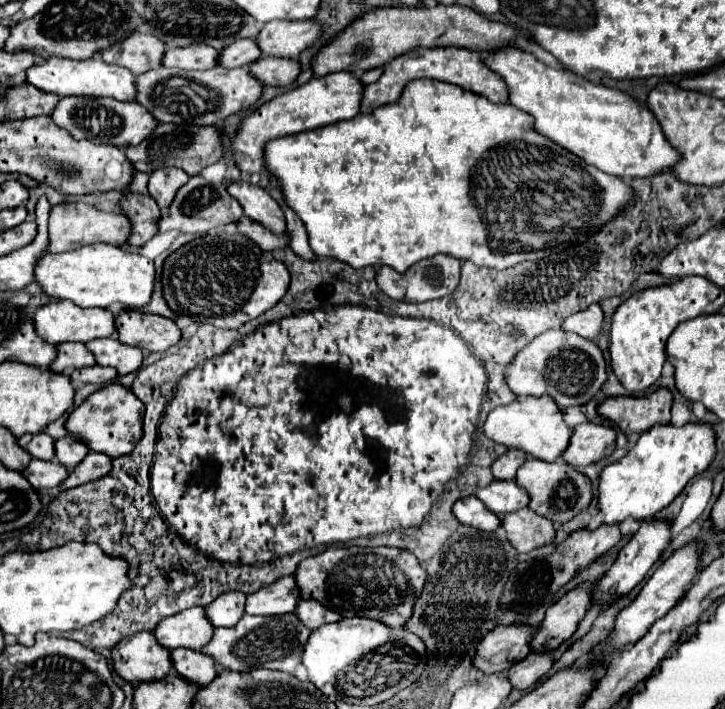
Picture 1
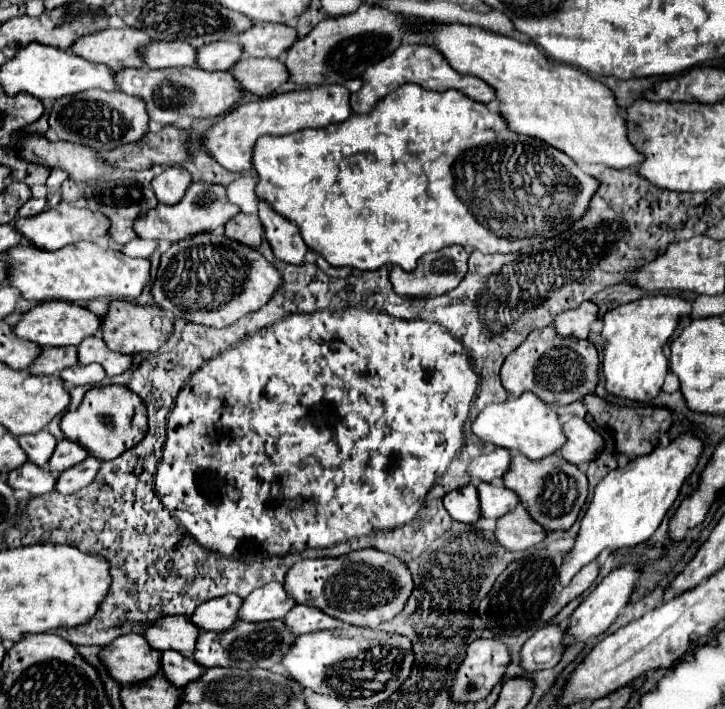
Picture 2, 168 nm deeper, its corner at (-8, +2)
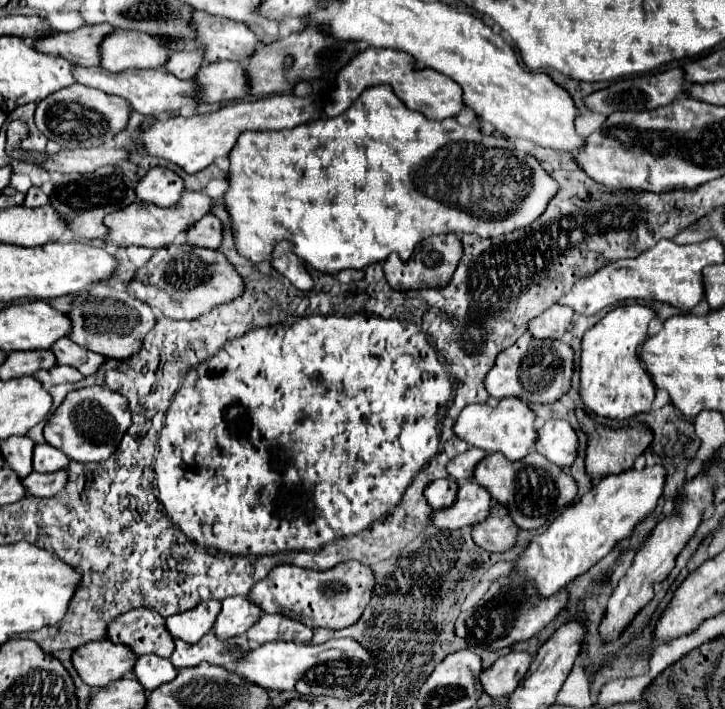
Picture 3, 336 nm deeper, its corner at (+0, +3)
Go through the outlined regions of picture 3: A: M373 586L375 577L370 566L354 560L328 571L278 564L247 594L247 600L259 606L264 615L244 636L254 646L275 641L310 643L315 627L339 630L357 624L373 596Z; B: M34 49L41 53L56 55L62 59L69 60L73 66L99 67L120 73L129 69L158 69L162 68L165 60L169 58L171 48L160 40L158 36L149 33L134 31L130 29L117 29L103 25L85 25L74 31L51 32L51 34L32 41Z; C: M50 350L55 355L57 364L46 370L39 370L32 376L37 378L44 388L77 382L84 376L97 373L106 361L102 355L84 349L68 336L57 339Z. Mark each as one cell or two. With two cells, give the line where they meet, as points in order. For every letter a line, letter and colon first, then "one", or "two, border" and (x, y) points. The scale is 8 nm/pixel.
A: two, border (264, 614), (278, 612), (298, 619), (313, 628)
B: two, border (114, 30), (109, 31), (99, 43), (100, 60), (98, 65)
C: two, border (57, 364), (74, 366), (83, 376)

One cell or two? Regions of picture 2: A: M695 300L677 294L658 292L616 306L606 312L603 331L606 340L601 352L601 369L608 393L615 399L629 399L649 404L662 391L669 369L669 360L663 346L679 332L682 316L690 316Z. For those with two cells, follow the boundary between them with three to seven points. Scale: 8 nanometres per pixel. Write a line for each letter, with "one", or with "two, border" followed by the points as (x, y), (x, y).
A: one

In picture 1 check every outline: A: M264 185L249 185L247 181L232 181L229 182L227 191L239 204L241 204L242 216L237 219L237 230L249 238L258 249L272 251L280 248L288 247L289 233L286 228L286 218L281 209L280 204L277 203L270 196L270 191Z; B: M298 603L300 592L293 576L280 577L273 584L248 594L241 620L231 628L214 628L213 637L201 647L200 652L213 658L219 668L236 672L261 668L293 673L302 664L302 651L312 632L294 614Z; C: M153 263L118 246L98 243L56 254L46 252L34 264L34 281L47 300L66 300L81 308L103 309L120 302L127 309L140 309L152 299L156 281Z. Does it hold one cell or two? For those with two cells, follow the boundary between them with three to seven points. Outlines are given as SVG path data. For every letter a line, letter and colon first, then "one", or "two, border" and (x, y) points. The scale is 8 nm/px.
A: two, border (242, 215), (257, 221), (272, 233), (278, 235), (287, 233)
B: two, border (293, 612), (271, 616), (244, 614)
C: one

